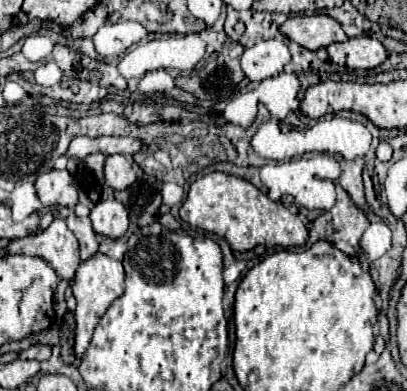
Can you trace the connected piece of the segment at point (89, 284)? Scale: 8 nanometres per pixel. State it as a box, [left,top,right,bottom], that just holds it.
[71,252,125,358]

